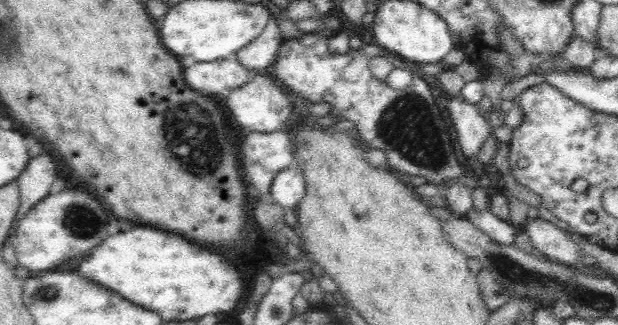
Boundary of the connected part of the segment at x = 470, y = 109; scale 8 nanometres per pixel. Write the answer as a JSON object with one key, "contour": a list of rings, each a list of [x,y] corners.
{"contour":[[[460,96],[454,97],[446,105],[446,111],[454,124],[456,139],[463,155],[474,158],[482,143],[492,133],[487,116],[479,111],[477,105],[463,101]]]}

